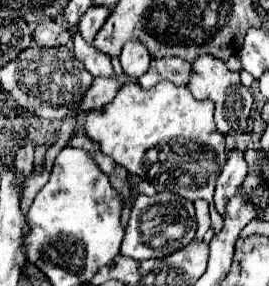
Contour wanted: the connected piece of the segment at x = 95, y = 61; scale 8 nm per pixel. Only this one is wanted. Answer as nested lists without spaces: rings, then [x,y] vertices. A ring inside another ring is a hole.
[[[75,33],[73,41],[75,41],[75,57],[83,63],[83,67],[87,67],[87,71],[93,77],[113,77],[109,55],[103,55],[91,43],[85,43],[79,33]]]

